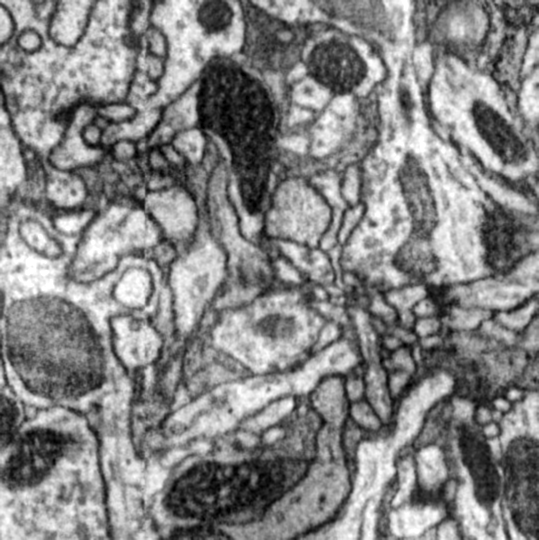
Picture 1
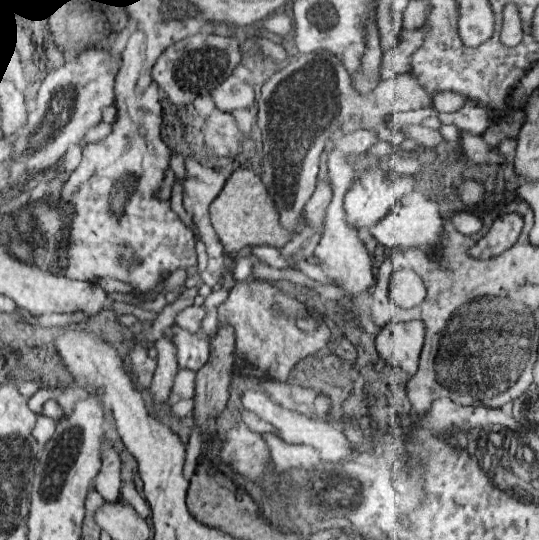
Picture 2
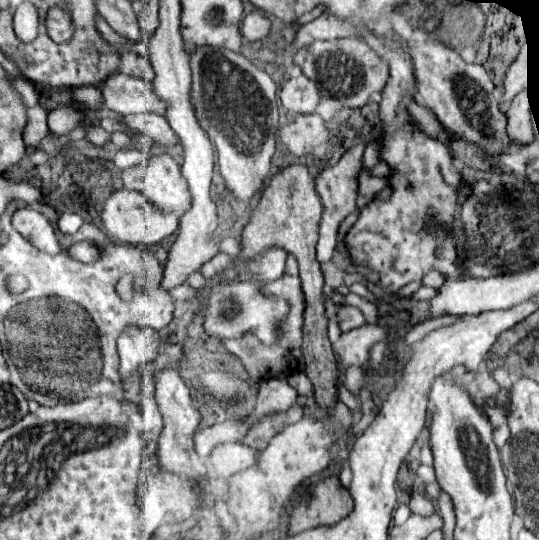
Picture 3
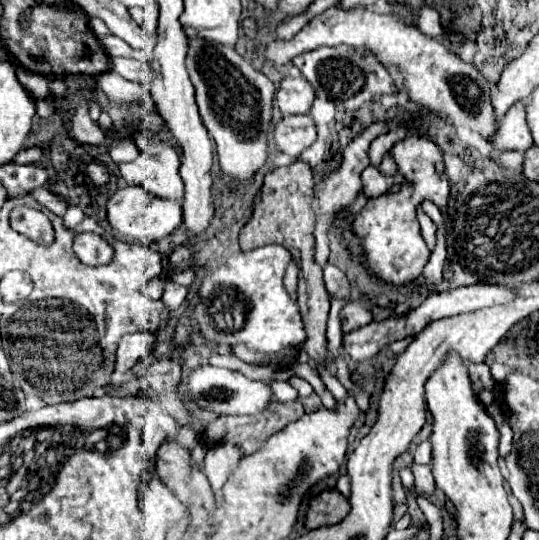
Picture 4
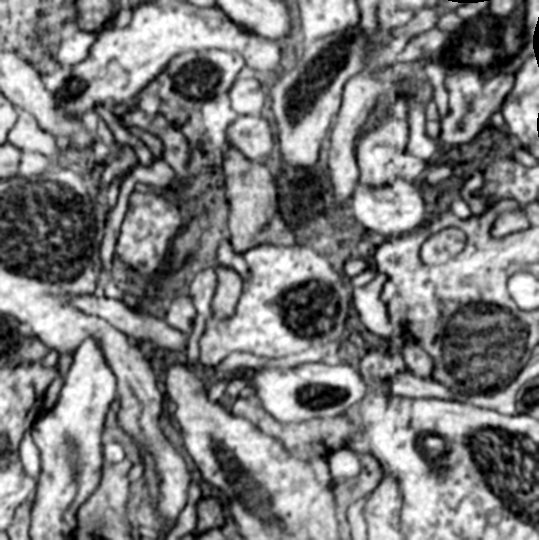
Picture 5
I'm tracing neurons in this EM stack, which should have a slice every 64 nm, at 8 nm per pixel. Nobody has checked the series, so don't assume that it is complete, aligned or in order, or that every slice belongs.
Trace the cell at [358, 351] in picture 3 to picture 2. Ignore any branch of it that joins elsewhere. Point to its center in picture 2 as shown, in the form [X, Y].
[194, 352]

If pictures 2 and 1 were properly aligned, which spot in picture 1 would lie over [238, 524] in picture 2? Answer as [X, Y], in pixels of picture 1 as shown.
[300, 524]

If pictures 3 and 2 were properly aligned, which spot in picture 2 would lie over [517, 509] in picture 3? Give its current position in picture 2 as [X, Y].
[21, 509]

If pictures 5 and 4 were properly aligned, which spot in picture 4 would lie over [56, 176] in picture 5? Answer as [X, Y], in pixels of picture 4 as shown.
[482, 176]

